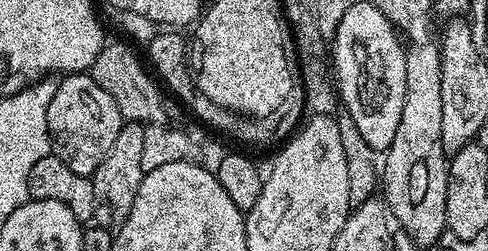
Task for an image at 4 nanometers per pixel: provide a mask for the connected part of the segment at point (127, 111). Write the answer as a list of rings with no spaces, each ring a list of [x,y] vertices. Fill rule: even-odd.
[[[110,40],[101,48],[99,55],[95,55],[95,63],[87,72],[95,79],[95,83],[99,83],[99,87],[103,87],[103,91],[107,91],[107,95],[111,95],[111,99],[115,99],[115,107],[119,107],[126,122],[144,126],[166,124],[165,105],[161,102],[162,86],[155,80],[141,53],[140,55],[131,46]]]

